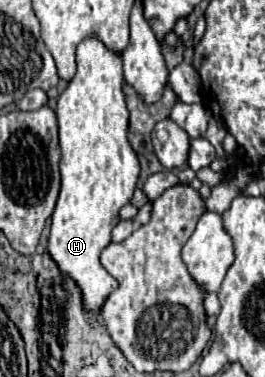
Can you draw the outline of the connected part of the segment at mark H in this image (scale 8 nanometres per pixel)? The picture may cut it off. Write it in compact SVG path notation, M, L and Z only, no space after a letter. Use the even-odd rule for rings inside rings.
M88 35L76 51L78 71L68 87L58 97L56 117L60 127L60 173L62 173L62 189L52 213L52 231L48 239L48 251L58 267L74 277L76 285L82 291L84 305L98 315L102 301L118 287L114 277L102 267L100 253L110 243L110 231L118 223L118 211L126 205L136 189L136 181L140 175L140 163L134 149L128 143L128 125L130 125L130 111L126 107L124 87L124 73L122 73L122 57L120 53L108 49L96 35Z

